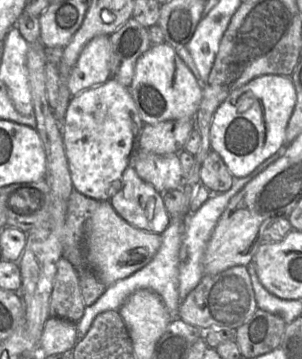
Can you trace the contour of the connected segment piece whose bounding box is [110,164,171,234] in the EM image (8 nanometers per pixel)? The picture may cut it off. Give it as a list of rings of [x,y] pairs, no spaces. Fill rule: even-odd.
[[[132,164],[124,170],[121,188],[110,203],[125,221],[145,231],[161,234],[171,223],[162,194],[142,180]]]

